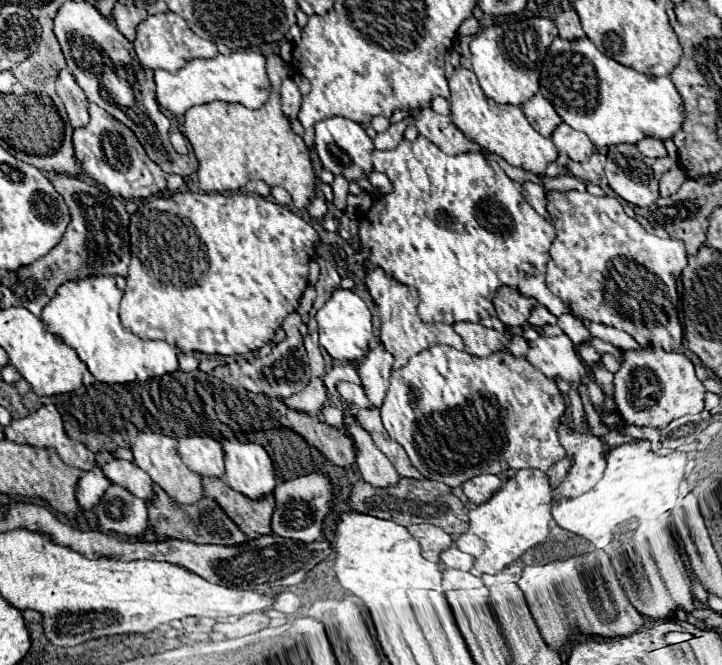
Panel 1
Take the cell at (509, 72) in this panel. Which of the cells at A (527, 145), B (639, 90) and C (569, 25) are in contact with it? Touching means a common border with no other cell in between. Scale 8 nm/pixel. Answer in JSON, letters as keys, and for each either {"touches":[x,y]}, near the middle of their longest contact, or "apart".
{"A":{"touches":[489,97]},"B":{"touches":[539,74]},"C":{"touches":[555,26]}}

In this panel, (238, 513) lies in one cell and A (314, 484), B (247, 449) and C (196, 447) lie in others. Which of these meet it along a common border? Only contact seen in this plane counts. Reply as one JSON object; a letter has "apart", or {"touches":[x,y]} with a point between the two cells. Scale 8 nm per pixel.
{"A":{"touches":[273,512]},"B":{"touches":[243,493]},"C":{"touches":[212,476]}}

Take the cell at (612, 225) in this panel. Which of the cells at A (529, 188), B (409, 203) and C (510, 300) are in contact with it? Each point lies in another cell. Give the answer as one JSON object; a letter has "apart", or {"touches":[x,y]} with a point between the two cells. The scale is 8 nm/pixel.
{"A":{"touches":[546,207]},"B":{"touches":[546,271]},"C":"apart"}

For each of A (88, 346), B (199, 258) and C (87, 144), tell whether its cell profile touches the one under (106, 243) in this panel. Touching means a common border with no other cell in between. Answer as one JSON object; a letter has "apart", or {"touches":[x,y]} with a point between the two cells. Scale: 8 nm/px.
{"A":{"touches":[74,279]},"B":{"touches":[129,245]},"C":{"touches":[116,196]}}

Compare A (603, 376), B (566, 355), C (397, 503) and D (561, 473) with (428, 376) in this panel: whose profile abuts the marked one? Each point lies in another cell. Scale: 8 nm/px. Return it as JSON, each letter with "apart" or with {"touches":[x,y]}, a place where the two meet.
{"A":"apart","B":{"touches":[538,369]},"C":{"touches":[440,481]},"D":{"touches":[554,463]}}

